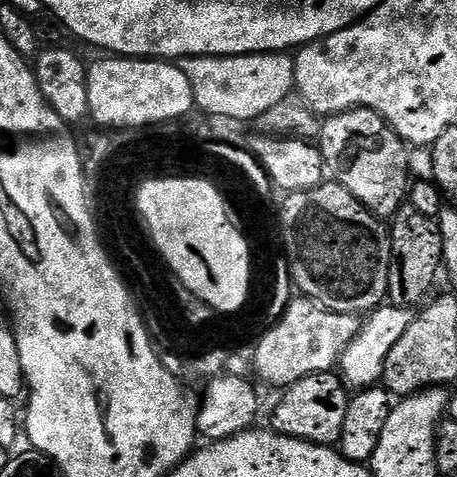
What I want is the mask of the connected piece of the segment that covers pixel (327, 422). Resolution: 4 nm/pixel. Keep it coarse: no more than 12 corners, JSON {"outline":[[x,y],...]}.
{"outline":[[337,371],[289,385],[273,431],[341,441],[351,393]]}

